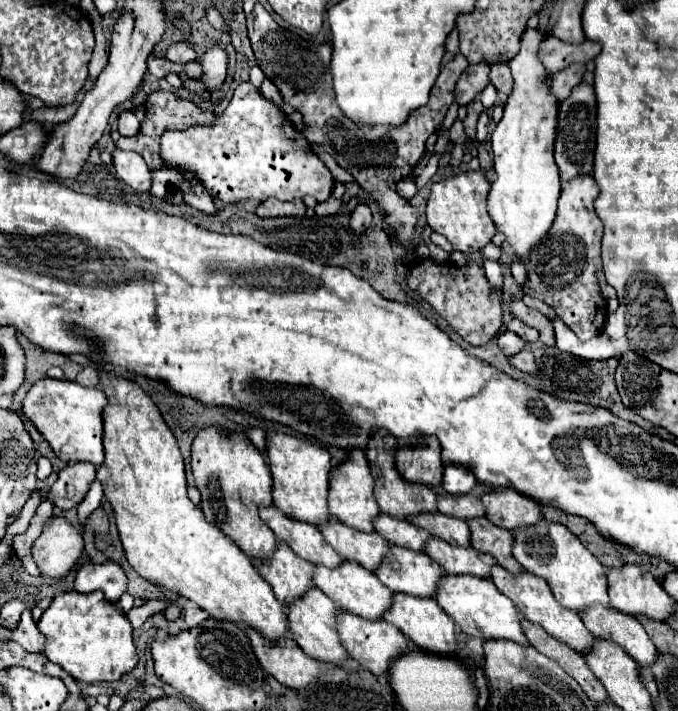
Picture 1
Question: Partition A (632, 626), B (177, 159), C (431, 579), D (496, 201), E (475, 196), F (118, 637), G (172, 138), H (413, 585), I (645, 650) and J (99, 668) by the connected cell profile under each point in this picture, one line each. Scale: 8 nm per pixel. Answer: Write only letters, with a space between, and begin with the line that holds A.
A I
B G
C H
D
E
F J

